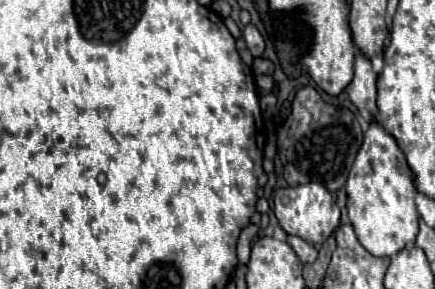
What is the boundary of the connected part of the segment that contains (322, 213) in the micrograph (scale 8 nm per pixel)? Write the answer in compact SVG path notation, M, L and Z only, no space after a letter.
M307 183L307 185L277 189L273 195L273 211L287 235L297 235L311 245L325 243L327 237L337 229L339 217L341 217L339 207L335 205L331 193L321 183Z

